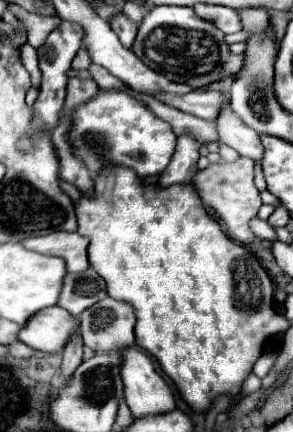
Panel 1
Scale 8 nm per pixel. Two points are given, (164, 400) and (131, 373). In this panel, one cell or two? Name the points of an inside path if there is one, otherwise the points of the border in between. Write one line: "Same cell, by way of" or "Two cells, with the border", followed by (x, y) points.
Same cell, by way of (146, 392)

